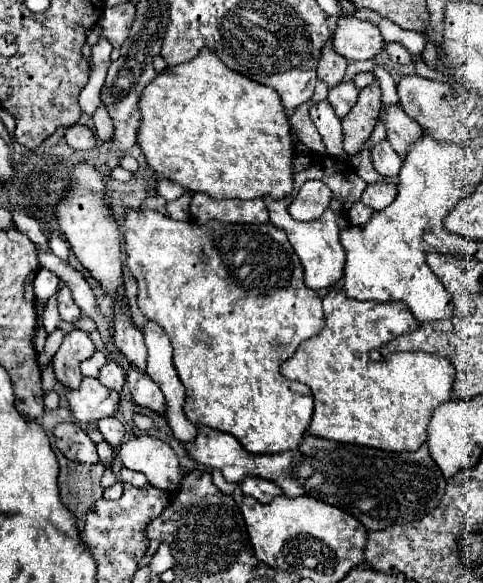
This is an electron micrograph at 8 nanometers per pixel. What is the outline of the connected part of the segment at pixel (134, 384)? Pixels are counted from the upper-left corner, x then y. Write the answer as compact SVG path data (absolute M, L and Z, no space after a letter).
M134 368L126 372L126 386L132 394L132 400L140 408L148 408L160 416L166 416L166 400L160 388L148 378L148 374L138 374Z

